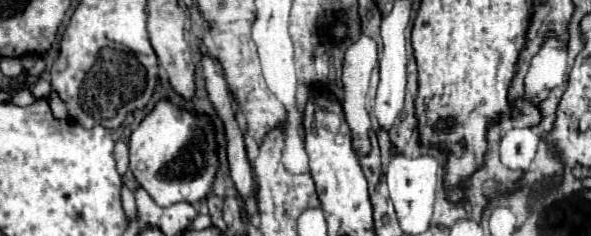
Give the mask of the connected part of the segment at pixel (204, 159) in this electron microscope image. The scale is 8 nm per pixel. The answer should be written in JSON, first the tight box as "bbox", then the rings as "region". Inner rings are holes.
{"bbox":[129,99,219,207],"region":[[[171,99],[157,101],[151,113],[131,133],[129,167],[137,183],[161,207],[169,207],[179,201],[197,203],[205,199],[215,183],[219,165],[215,125],[211,117],[179,109]]]}

